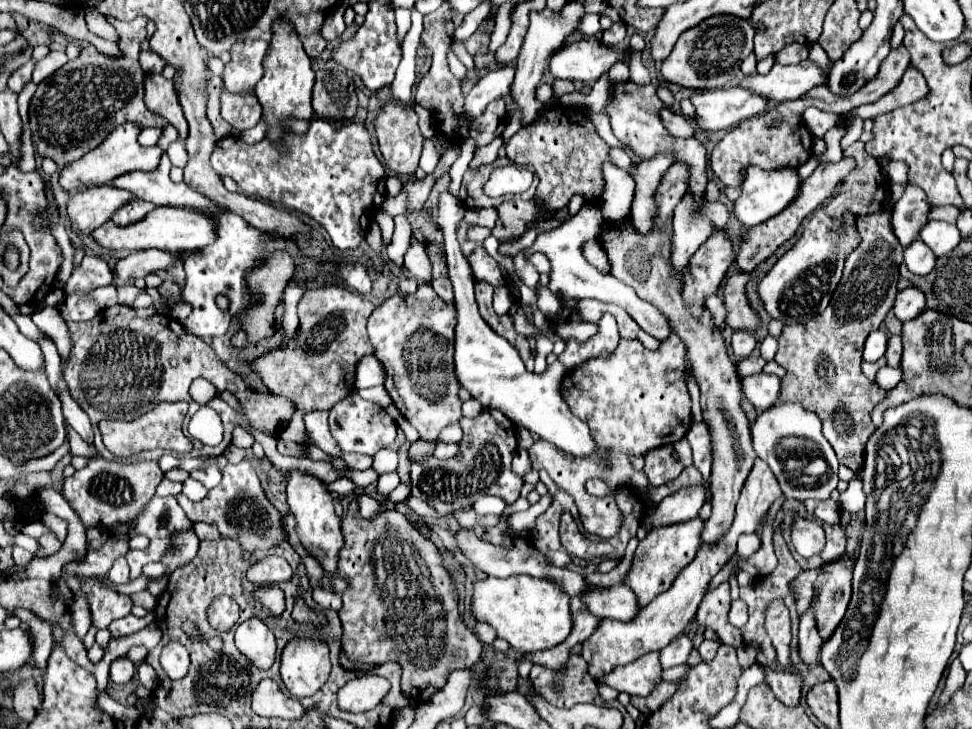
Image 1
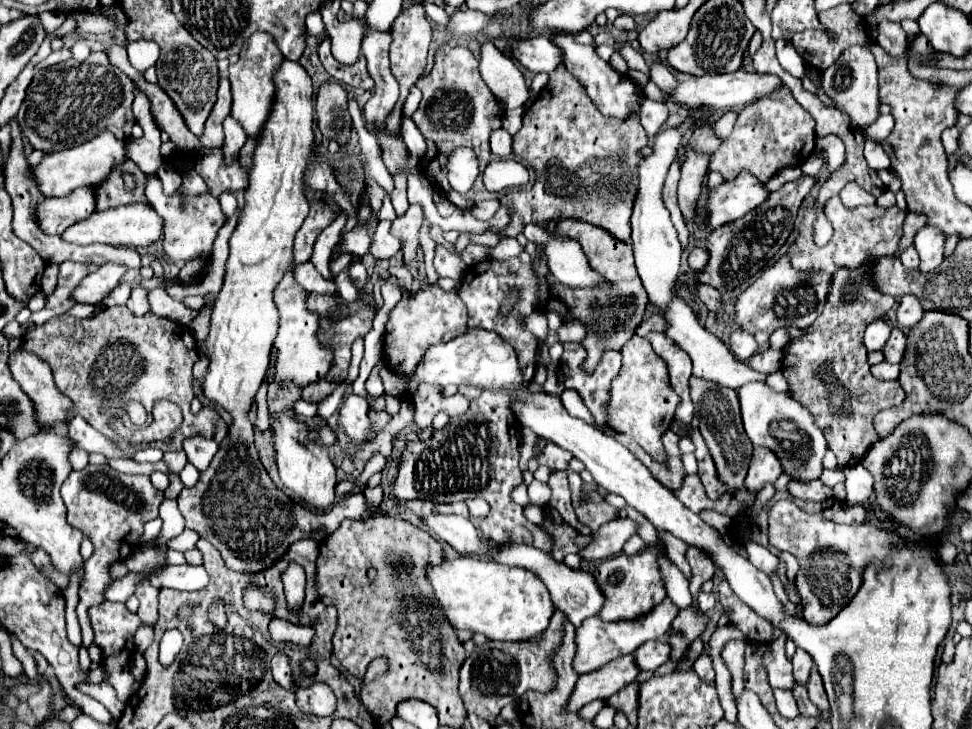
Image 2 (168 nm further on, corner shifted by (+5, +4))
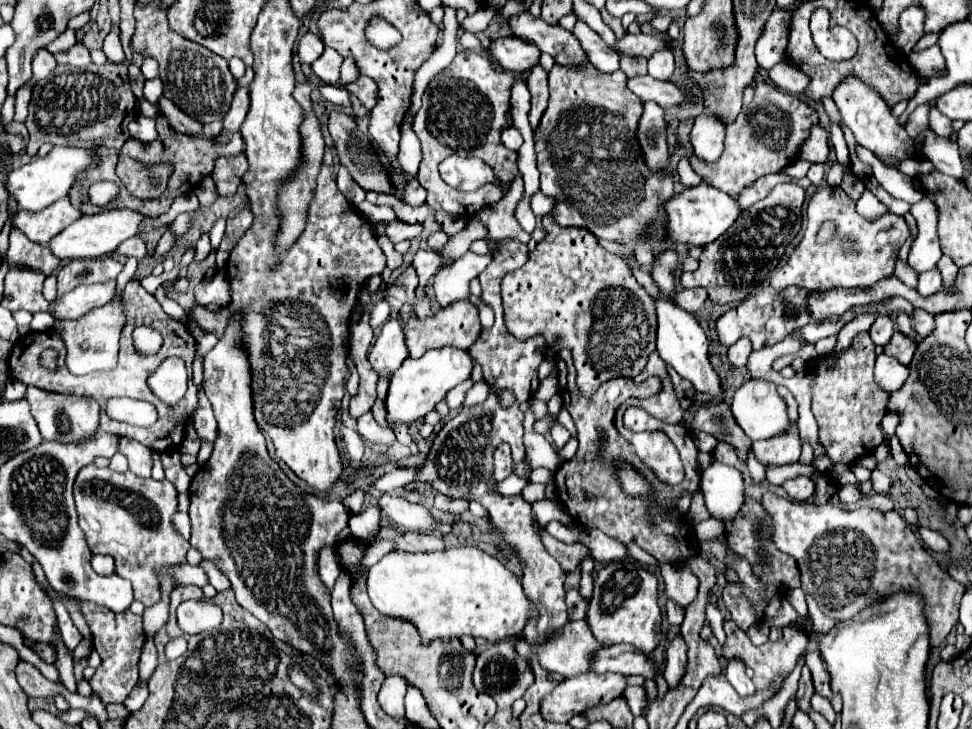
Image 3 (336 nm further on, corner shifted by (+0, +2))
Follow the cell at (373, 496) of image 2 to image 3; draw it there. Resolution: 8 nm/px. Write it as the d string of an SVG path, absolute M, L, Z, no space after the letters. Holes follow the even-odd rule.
M369 506L359 516L351 516L349 530L355 538L369 538L371 540L379 530L379 508Z

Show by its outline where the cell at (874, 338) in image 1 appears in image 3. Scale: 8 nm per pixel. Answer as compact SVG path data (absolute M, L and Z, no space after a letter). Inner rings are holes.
M879 314L879 318L875 320L875 324L869 328L869 334L871 334L871 340L879 346L885 346L891 336L895 332L895 320L887 314Z

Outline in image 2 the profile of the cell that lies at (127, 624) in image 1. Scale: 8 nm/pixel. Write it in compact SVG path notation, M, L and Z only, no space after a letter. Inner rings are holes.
M102 602L98 606L92 606L90 608L90 620L92 620L92 628L94 628L94 644L102 650L104 682L114 686L120 702L126 702L132 694L132 682L134 682L134 676L130 674L130 660L136 652L134 634L140 628L142 620L138 618L138 614L132 614L120 602Z

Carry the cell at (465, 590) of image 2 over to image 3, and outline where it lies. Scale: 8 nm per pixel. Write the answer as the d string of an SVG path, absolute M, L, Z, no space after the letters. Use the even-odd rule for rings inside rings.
M455 546L441 552L429 552L429 554L409 554L409 552L389 552L385 558L381 558L375 566L367 572L367 592L373 602L373 606L393 618L403 618L413 622L423 642L429 642L433 638L443 636L481 636L489 642L499 642L511 636L519 636L525 628L525 624L531 618L539 616L539 610L535 610L535 602L527 598L523 592L523 586L519 578L507 570L495 556L475 548L475 546Z

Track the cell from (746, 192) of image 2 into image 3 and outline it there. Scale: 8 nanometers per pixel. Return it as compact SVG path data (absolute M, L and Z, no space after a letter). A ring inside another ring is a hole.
M705 182L673 196L665 204L665 210L667 210L667 220L669 220L667 224L669 242L701 246L701 248L709 242L715 242L743 212L739 202L735 202L735 196L723 194L723 190L715 190L715 186L707 186Z

